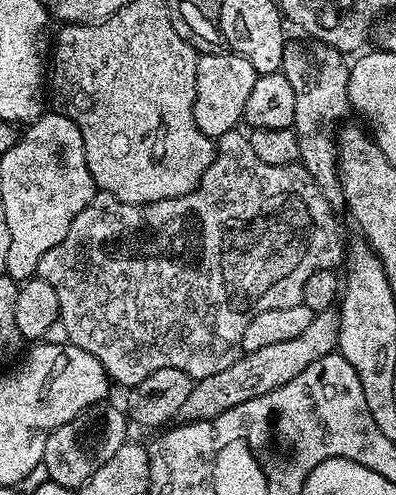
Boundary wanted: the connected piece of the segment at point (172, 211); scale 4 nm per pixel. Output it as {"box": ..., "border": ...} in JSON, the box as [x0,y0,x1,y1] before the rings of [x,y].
{"box":[36,129,346,389],"border":[[[237,129],[219,136],[210,169],[206,169],[200,184],[182,197],[163,199],[157,203],[119,203],[112,195],[96,194],[90,205],[86,205],[86,209],[82,209],[82,213],[74,217],[70,233],[66,233],[66,237],[62,237],[60,244],[50,249],[50,253],[46,253],[42,261],[38,261],[36,275],[42,281],[54,285],[58,293],[60,321],[66,325],[68,342],[98,357],[113,384],[121,383],[124,389],[131,389],[146,381],[146,377],[150,377],[154,369],[182,369],[193,381],[205,379],[210,377],[210,373],[226,369],[226,365],[243,355],[242,333],[258,313],[264,313],[268,309],[288,309],[302,303],[302,289],[306,281],[310,281],[310,273],[331,271],[343,264],[346,242],[344,243],[340,227],[336,224],[337,212],[328,204],[308,170],[299,162],[266,165],[266,161],[262,161],[262,157],[258,157],[258,153],[250,149],[248,135],[242,132],[243,130]]]}

